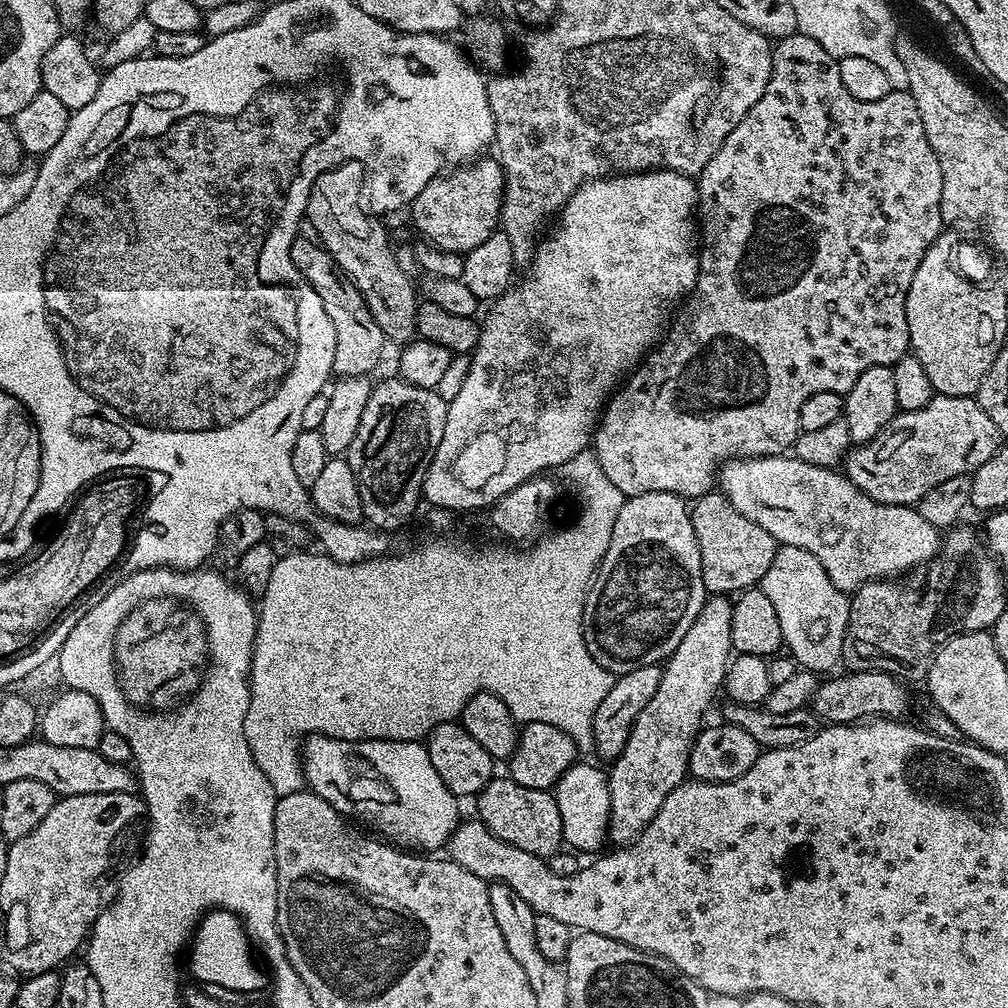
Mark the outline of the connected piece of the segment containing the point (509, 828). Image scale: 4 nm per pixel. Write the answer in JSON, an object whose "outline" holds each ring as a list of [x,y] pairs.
{"outline":[[[509,776],[493,777],[475,797],[477,817],[496,837],[536,857],[548,859],[563,847],[562,818],[555,795],[543,788],[521,786]]]}

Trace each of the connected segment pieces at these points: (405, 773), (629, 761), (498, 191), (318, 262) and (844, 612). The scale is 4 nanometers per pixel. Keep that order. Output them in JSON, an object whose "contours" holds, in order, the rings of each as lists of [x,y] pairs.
{"contours":[[[[313,734],[302,744],[302,775],[310,791],[326,798],[334,810],[349,818],[361,816],[369,829],[377,828],[372,830],[404,850],[432,854],[435,848],[443,849],[462,820],[461,801],[438,778],[427,747],[419,740],[343,740]]],[[[712,594],[704,601],[698,618],[694,618],[694,626],[686,630],[686,638],[678,642],[663,665],[662,682],[658,682],[658,690],[654,690],[654,698],[646,702],[642,714],[634,722],[630,730],[630,738],[618,759],[611,761],[608,772],[610,786],[610,822],[608,823],[608,840],[616,846],[623,846],[638,839],[646,830],[646,826],[656,817],[662,802],[666,802],[669,794],[679,784],[683,784],[689,775],[688,759],[692,753],[692,744],[696,740],[696,733],[701,731],[705,723],[704,715],[724,683],[724,674],[728,670],[730,657],[734,649],[730,630],[732,629],[733,601],[724,594]]],[[[480,158],[436,176],[424,187],[422,194],[412,199],[411,227],[416,227],[427,243],[447,252],[466,254],[497,231],[504,201],[504,168],[499,159],[488,159]]],[[[304,234],[297,235],[290,246],[290,258],[296,269],[304,275],[306,282],[314,286],[314,294],[322,298],[322,306],[326,306],[326,314],[330,314],[330,322],[334,326],[333,373],[337,377],[368,376],[379,366],[380,359],[384,356],[386,338],[378,322],[374,322],[374,314],[370,314],[358,286],[343,272],[338,262],[334,262],[323,243],[312,240],[307,240]]],[[[798,546],[777,547],[774,562],[766,570],[762,591],[774,605],[778,614],[778,626],[782,626],[783,647],[792,651],[801,669],[817,674],[831,673],[844,652],[844,640],[849,639],[849,593],[838,590],[830,582],[830,574],[822,570],[822,562],[810,554],[810,550],[798,550]]]]}

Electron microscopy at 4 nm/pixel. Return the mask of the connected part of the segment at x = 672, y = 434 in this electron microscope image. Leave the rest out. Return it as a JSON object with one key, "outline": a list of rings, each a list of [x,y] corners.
{"outline":[[[798,30],[791,36],[783,37],[775,45],[772,54],[772,77],[762,98],[758,98],[758,102],[754,102],[754,106],[750,106],[746,118],[742,118],[742,122],[738,122],[738,126],[734,126],[734,130],[730,130],[730,134],[722,142],[722,146],[714,154],[714,158],[710,158],[710,162],[706,162],[706,166],[698,177],[696,194],[698,197],[698,251],[700,254],[700,273],[696,279],[696,285],[690,289],[686,299],[673,315],[659,343],[644,357],[639,367],[612,393],[608,403],[604,405],[600,423],[597,424],[594,433],[594,451],[602,474],[606,474],[606,478],[610,478],[610,482],[614,482],[614,486],[618,486],[618,490],[625,498],[647,492],[669,492],[685,498],[704,496],[707,492],[713,491],[721,464],[746,456],[785,455],[795,445],[796,438],[801,433],[798,414],[802,410],[802,402],[806,402],[806,398],[823,392],[846,394],[854,386],[854,382],[858,382],[858,377],[864,371],[870,370],[870,366],[891,366],[897,364],[903,356],[909,355],[910,330],[906,322],[906,298],[910,290],[910,282],[914,282],[914,274],[918,270],[926,250],[930,250],[932,243],[942,234],[943,228],[940,227],[945,227],[946,224],[942,218],[942,166],[938,166],[938,154],[934,154],[934,150],[926,138],[926,130],[922,127],[922,114],[918,114],[918,106],[912,95],[906,90],[893,90],[890,94],[886,94],[886,98],[878,98],[878,102],[862,102],[858,98],[854,98],[854,94],[850,94],[850,90],[846,90],[846,86],[842,86],[842,74],[837,57],[822,50],[822,46],[818,46],[818,42],[814,42],[814,38],[803,36]]]}

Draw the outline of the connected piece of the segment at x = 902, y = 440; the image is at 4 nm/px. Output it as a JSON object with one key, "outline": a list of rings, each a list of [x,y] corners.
{"outline":[[[936,394],[929,404],[922,406],[922,410],[897,411],[896,417],[873,440],[855,445],[843,461],[842,471],[850,483],[858,486],[858,490],[878,502],[916,506],[921,498],[930,494],[930,490],[934,490],[934,486],[946,482],[946,478],[966,476],[975,472],[976,468],[982,466],[982,462],[987,462],[1000,447],[1002,437],[998,426],[990,422],[990,414],[982,410],[979,399]]]}

